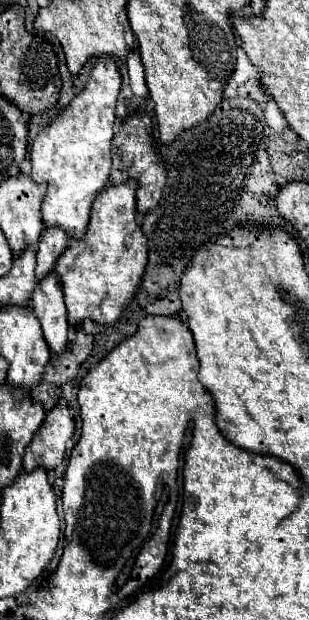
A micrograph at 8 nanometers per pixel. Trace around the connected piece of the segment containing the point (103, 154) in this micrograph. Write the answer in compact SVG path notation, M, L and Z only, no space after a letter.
M109 56L97 58L83 92L75 96L75 100L57 120L39 132L31 146L31 178L47 184L47 194L41 208L43 224L47 228L61 228L73 240L81 240L85 236L91 206L97 194L109 182L115 100L119 88L121 74L115 60Z

